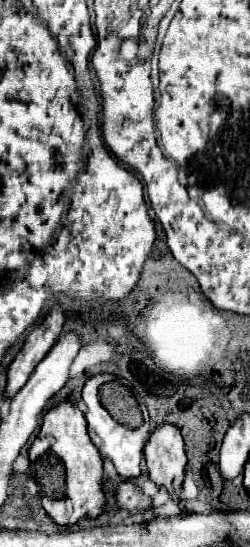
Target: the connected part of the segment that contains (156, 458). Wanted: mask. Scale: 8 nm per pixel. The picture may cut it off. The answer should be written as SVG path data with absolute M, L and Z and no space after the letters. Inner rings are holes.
M163 424L151 432L145 446L145 460L149 478L157 486L165 488L173 500L179 500L187 466L185 446L179 430L171 424Z

